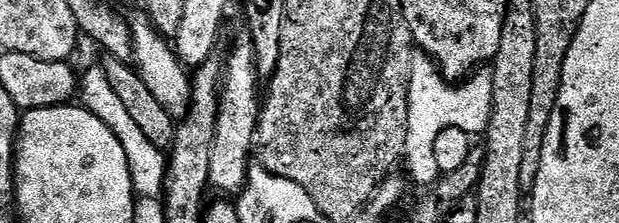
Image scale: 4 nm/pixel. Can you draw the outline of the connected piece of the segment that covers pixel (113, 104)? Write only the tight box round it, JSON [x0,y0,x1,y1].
[77,66,167,197]

